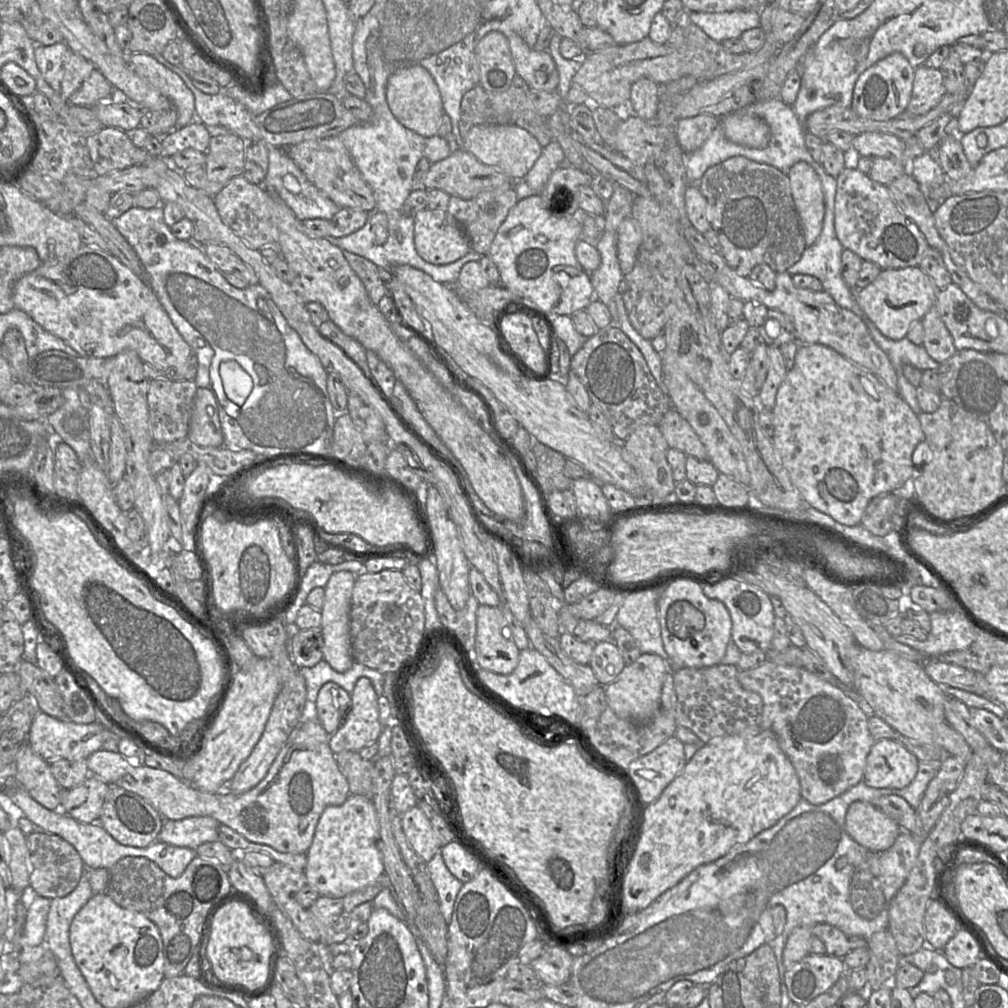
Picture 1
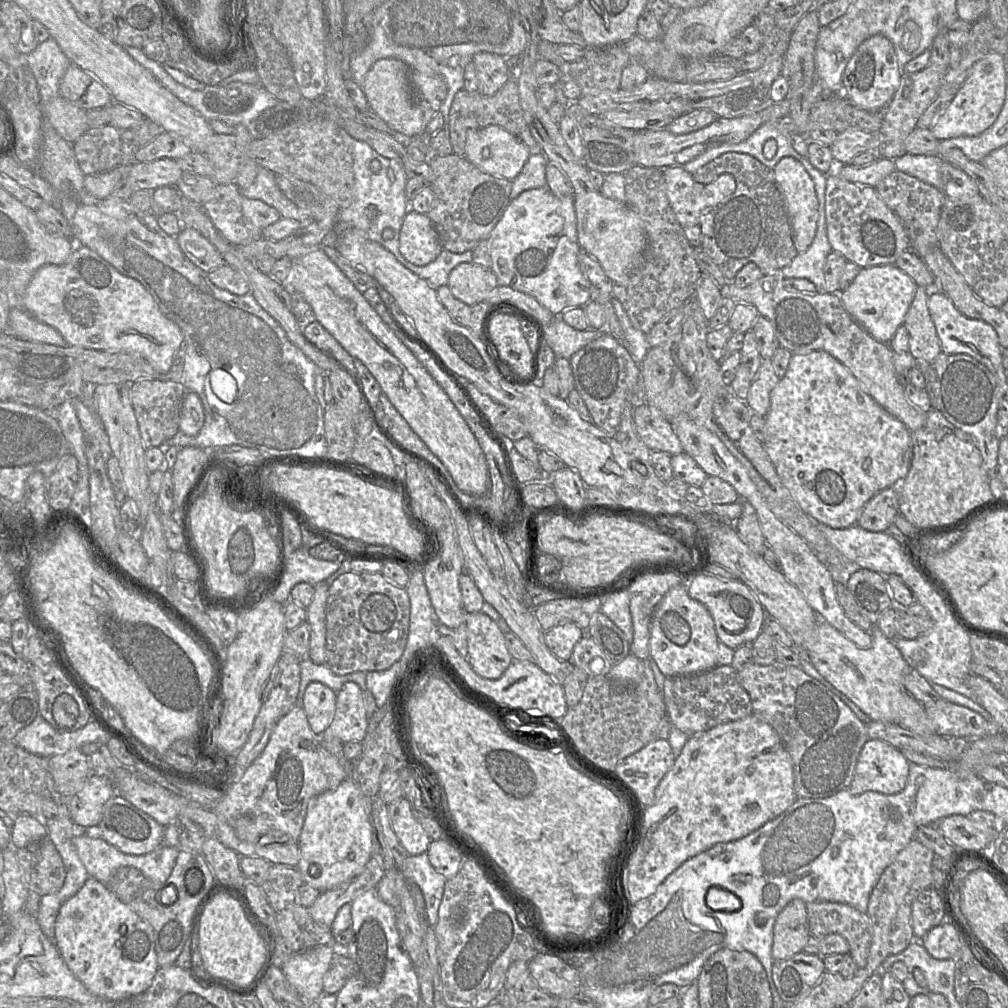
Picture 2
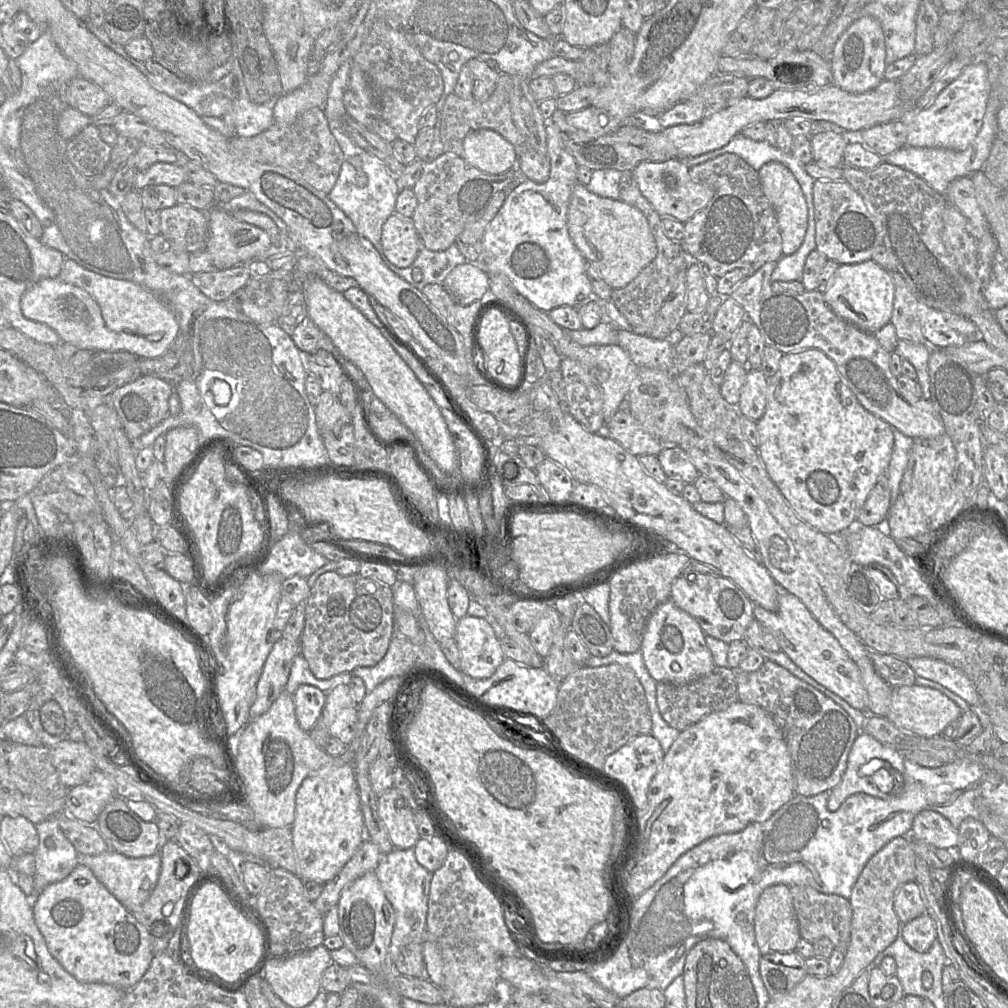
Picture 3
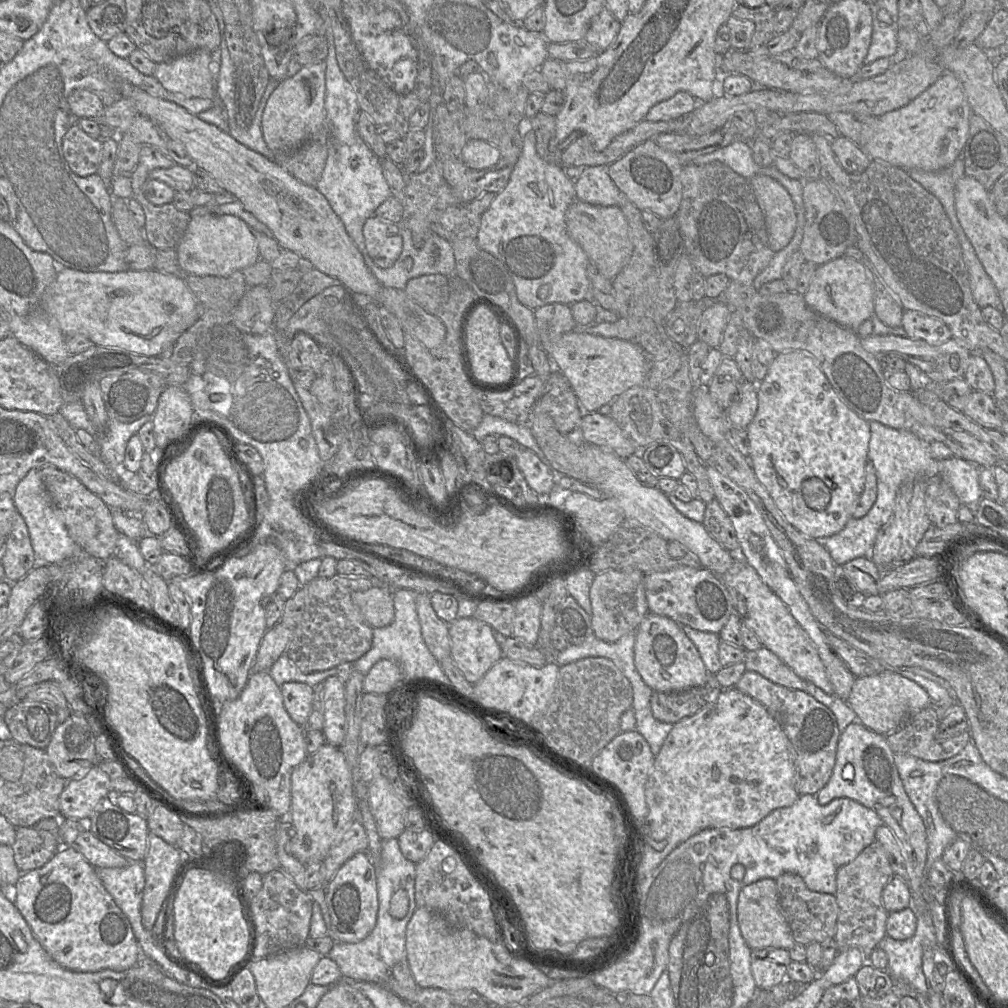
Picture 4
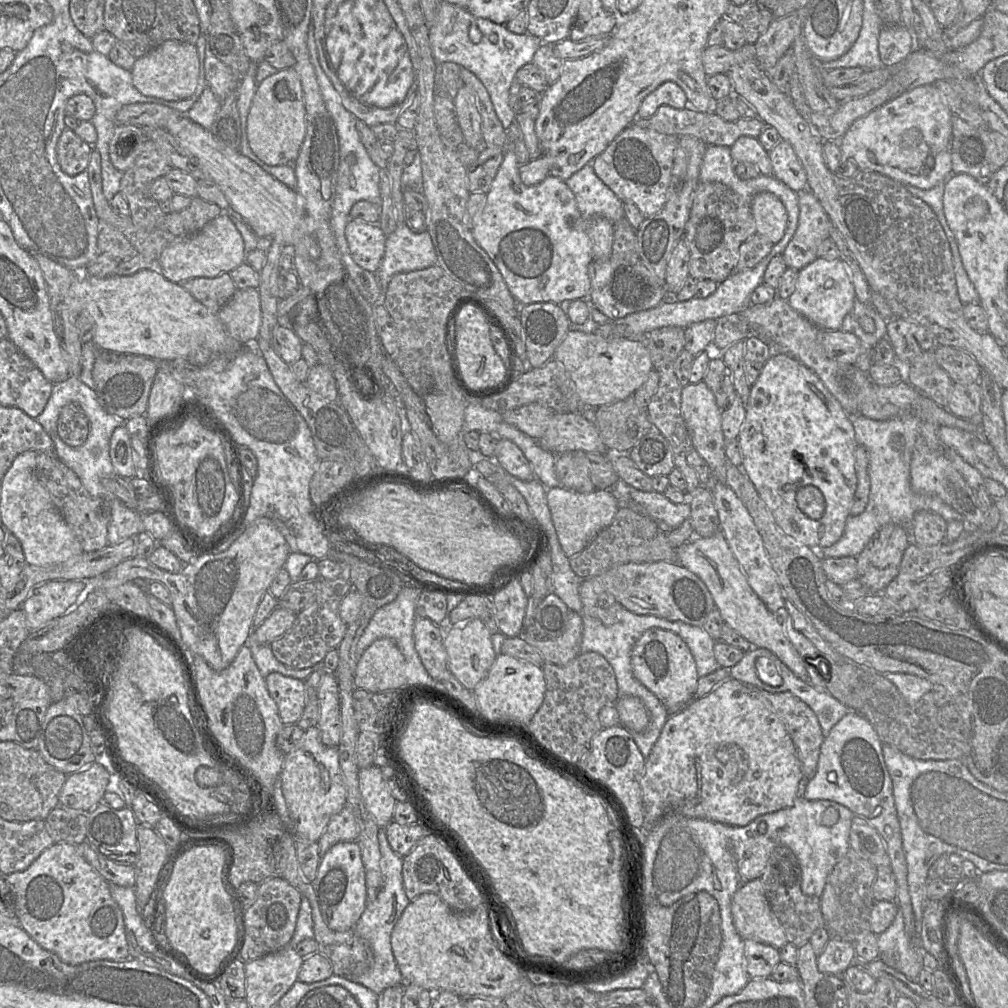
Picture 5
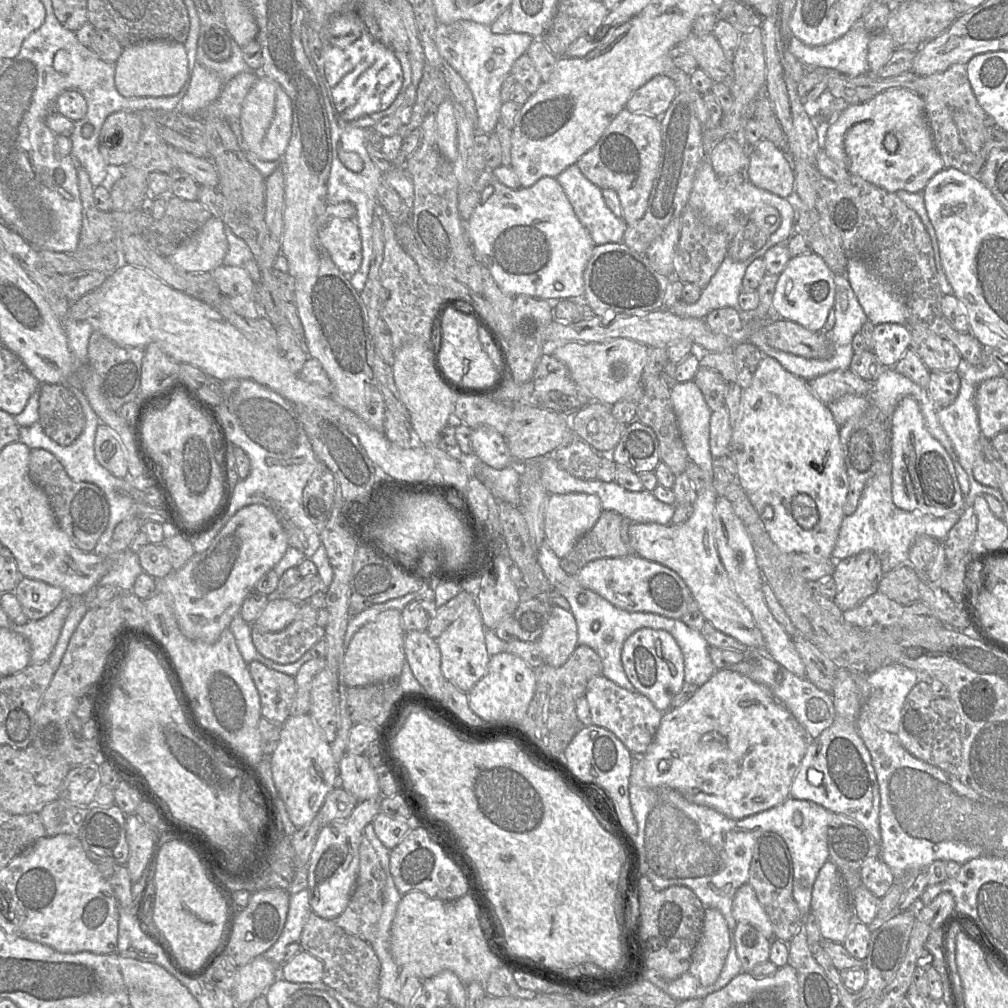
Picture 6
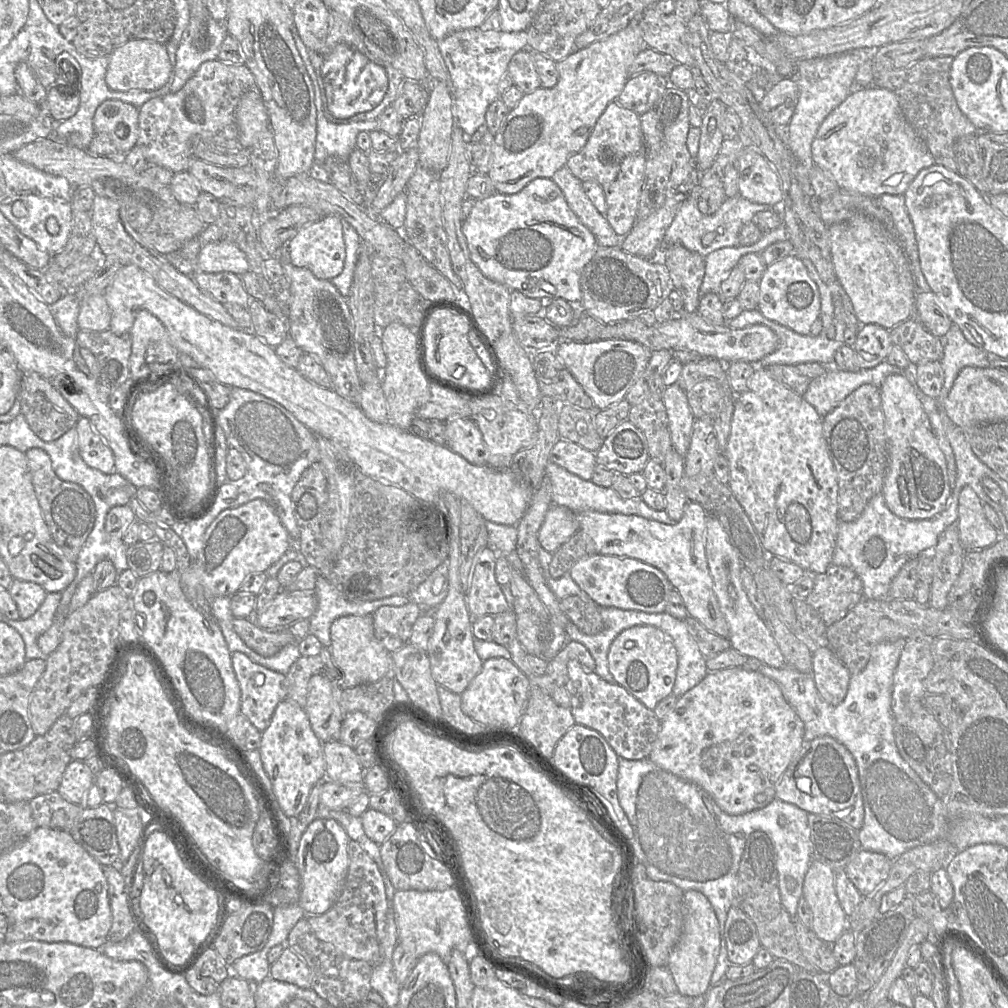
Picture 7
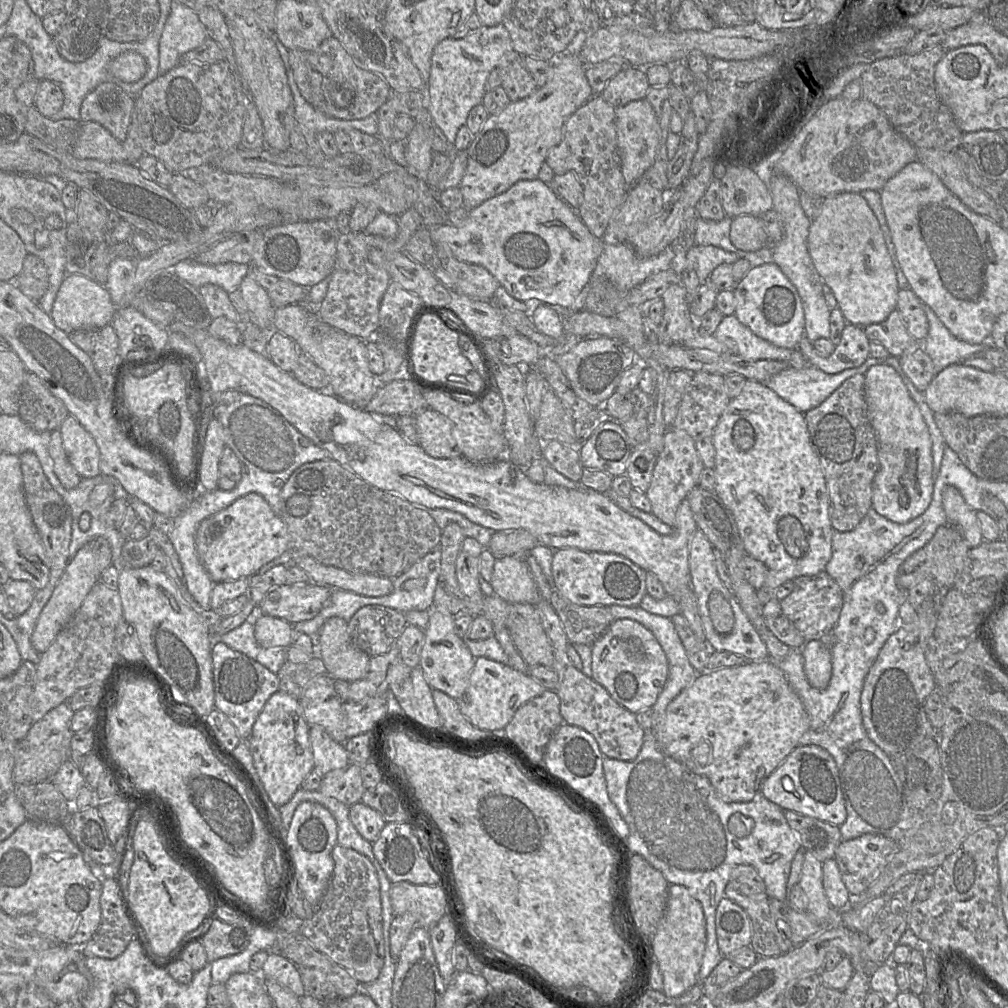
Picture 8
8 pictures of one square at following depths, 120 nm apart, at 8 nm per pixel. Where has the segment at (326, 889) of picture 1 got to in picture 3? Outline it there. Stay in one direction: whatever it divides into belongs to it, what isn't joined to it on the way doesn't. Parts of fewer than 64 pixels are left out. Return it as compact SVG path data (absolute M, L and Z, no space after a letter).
M353 765L325 766L303 780L295 798L295 819L291 826L292 842L297 861L297 876L302 880L327 883L354 855L363 842L363 816Z

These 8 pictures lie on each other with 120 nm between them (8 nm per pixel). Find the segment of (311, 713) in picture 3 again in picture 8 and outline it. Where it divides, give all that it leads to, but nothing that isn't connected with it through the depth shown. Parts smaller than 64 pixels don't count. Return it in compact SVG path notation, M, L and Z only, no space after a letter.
M220 641L214 643L211 653L215 709L228 717L241 740L248 740L265 703L279 691L277 673Z

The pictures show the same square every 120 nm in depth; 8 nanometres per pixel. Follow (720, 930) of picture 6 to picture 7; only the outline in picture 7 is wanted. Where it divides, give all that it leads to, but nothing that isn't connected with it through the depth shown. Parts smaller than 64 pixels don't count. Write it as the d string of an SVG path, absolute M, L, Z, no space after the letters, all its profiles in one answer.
M688 890L683 894L684 920L681 936L672 950L667 964L678 993L687 997L705 995L711 985L720 951L720 927L714 909L708 899L699 891Z

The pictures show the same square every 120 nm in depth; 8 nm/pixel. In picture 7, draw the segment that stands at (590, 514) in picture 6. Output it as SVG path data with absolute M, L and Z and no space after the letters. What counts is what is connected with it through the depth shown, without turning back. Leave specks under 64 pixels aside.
M551 504L538 532L538 542L547 552L554 553L578 530L578 513L561 505Z

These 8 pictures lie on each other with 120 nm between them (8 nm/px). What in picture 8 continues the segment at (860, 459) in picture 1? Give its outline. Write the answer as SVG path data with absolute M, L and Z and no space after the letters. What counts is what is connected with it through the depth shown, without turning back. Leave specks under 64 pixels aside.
M746 380L740 394L730 400L712 438L715 447L714 491L732 511L747 554L767 566L763 586L776 589L799 576L825 571L832 555L835 530L829 515L828 487L810 442L804 413L764 382Z

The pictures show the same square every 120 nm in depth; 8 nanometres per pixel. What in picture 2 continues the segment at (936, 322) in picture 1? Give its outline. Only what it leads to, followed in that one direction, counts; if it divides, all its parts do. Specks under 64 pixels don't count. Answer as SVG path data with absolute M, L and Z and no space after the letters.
M917 287L902 326L909 334L909 350L916 359L931 363L941 352L936 327L928 310L928 296L931 290Z

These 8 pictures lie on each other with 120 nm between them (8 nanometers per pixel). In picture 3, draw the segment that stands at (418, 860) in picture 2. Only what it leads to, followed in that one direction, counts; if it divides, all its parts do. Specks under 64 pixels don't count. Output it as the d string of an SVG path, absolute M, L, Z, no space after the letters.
M394 849L383 854L375 870L380 886L395 912L395 924L391 937L390 955L394 963L399 952L408 944L423 943L426 939L428 898L432 873L416 860L414 849Z

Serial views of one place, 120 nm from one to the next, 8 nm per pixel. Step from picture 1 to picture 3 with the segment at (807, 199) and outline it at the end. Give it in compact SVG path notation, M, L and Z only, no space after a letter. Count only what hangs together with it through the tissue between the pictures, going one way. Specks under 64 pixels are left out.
M779 162L763 165L758 174L763 191L777 214L783 254L793 254L802 245L808 228L808 207L802 189L789 168Z

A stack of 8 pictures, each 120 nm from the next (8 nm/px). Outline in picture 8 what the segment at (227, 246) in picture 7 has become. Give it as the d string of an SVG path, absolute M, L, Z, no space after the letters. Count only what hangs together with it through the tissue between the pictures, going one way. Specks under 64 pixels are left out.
M187 259L164 270L169 270L196 288L213 284L230 294L235 292L242 280L249 275L251 267L235 262L207 265L198 263L193 259Z

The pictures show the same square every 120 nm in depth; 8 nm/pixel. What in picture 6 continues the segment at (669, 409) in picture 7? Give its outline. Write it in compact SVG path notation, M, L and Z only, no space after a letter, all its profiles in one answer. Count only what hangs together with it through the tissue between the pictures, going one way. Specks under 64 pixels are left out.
M694 381L677 383L671 389L671 401L688 460L713 475L714 459L710 452L712 411Z

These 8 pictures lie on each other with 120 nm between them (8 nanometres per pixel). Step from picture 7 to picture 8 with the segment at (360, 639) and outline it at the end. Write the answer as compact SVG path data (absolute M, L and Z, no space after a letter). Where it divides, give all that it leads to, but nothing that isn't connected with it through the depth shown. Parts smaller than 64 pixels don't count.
M340 617L328 619L321 628L317 655L325 664L329 676L350 683L367 674L371 658L353 643L348 621Z

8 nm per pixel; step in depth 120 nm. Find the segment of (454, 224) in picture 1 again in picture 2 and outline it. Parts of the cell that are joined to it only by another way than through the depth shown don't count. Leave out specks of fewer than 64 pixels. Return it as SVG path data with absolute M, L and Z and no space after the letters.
M411 210L404 217L398 241L401 255L416 266L431 263L444 250L427 214Z

